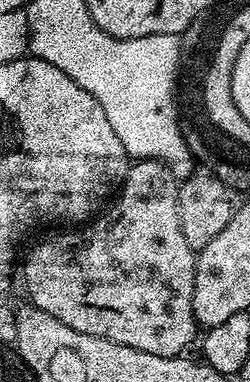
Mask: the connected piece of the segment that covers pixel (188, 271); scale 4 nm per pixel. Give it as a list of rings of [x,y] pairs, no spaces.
[[[136,160],[135,163],[129,167],[128,175],[125,177],[123,184],[118,189],[118,195],[111,201],[108,213],[105,211],[103,214],[97,215],[95,219],[91,221],[87,226],[77,227],[75,230],[64,230],[61,236],[52,236],[49,240],[41,242],[37,248],[32,248],[28,252],[28,257],[24,260],[24,284],[28,287],[28,296],[33,305],[42,310],[46,310],[46,314],[54,314],[54,318],[58,318],[58,322],[66,322],[66,326],[70,326],[74,330],[82,330],[82,334],[90,334],[91,336],[97,336],[98,338],[106,338],[110,342],[118,342],[122,346],[130,346],[134,350],[142,350],[146,354],[158,354],[159,356],[179,356],[187,353],[188,347],[192,344],[192,339],[195,338],[196,332],[198,336],[198,325],[194,318],[194,274],[196,273],[196,258],[197,253],[193,252],[190,242],[186,242],[186,234],[182,234],[182,222],[180,221],[180,215],[178,214],[178,179],[172,173],[171,167],[165,164],[162,160]]]

